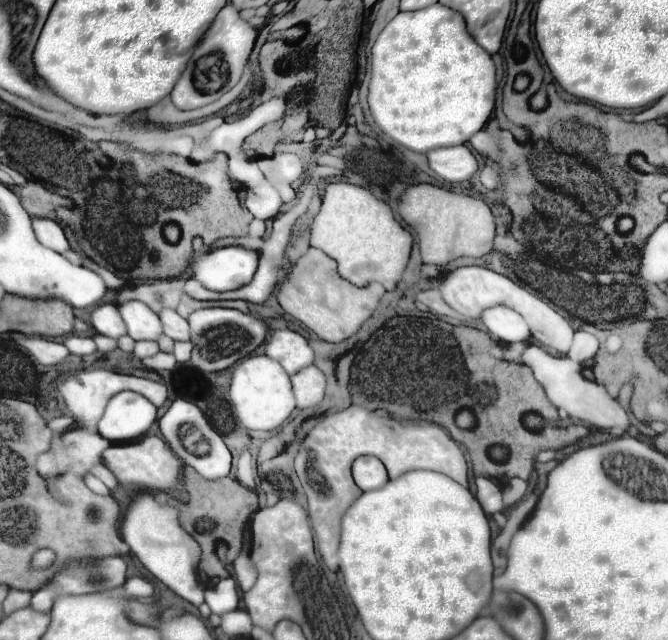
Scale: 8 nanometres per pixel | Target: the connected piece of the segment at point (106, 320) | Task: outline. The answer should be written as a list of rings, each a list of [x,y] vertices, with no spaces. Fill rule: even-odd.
[[[104,303],[104,305],[98,305],[92,309],[90,313],[90,319],[88,319],[90,327],[100,333],[100,335],[106,335],[106,337],[122,337],[126,335],[126,329],[124,329],[124,323],[120,319],[120,313],[116,309],[114,303]]]

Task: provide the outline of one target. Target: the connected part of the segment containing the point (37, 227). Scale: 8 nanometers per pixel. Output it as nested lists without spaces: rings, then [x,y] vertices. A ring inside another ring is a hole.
[[[34,219],[32,229],[34,229],[38,241],[44,243],[44,247],[54,249],[56,253],[64,253],[64,251],[70,249],[70,245],[64,237],[64,231],[56,221],[52,221],[52,219]]]

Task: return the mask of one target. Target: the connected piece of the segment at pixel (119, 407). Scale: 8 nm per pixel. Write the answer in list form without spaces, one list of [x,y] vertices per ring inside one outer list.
[[[122,391],[116,393],[98,421],[98,433],[112,441],[132,441],[144,435],[152,423],[156,423],[156,407],[138,393]]]

